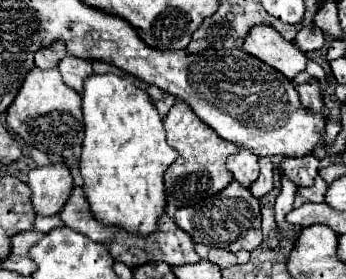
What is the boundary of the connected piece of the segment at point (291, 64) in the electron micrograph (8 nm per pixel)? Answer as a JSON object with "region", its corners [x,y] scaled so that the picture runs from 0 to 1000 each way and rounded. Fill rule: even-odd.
{"region":[[[775,90],[734,97],[705,140],[699,176],[711,190],[728,190],[769,233],[792,240],[838,290],[850,290],[850,276],[873,262],[890,226],[890,204],[850,154],[827,147],[815,125],[803,125],[803,111]]]}

